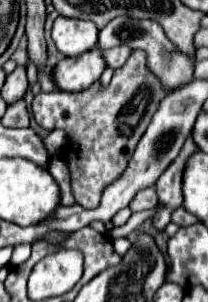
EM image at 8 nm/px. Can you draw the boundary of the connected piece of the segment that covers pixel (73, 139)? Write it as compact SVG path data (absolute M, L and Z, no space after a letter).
M133 51L127 59L125 67L113 73L109 87L101 89L99 83L85 91L55 91L55 93L39 93L31 103L31 111L35 121L45 129L65 129L67 141L63 147L65 161L71 171L71 187L75 201L85 209L95 209L101 201L101 193L107 185L117 181L129 159L145 133L151 117L155 115L159 103L171 93L171 89L163 87L161 79L149 71L145 51Z

